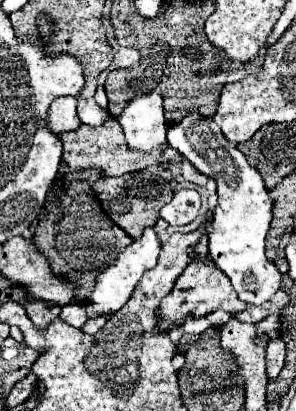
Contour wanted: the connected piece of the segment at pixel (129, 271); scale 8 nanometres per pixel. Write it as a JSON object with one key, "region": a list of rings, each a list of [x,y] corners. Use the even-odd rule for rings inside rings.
{"region":[[[149,227],[141,239],[133,241],[129,247],[125,247],[125,251],[101,273],[101,277],[97,277],[95,289],[91,291],[89,299],[87,299],[87,317],[99,317],[99,315],[109,315],[115,313],[117,309],[121,309],[129,295],[131,295],[131,287],[135,287],[139,283],[139,279],[143,277],[145,271],[149,271],[155,263],[157,263],[157,255],[161,251],[159,245],[159,237],[153,231],[153,227]]]}

